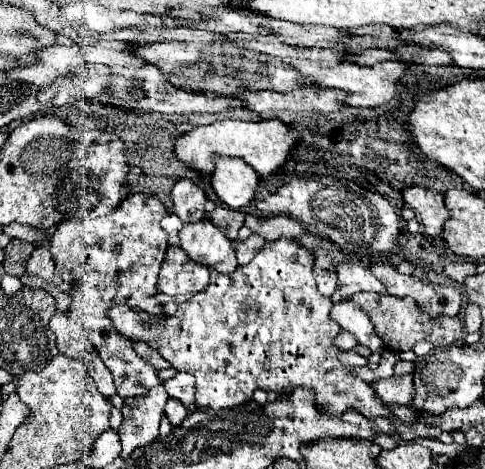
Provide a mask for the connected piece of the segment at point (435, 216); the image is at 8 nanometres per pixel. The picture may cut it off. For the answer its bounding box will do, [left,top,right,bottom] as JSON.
[403,187,449,237]

